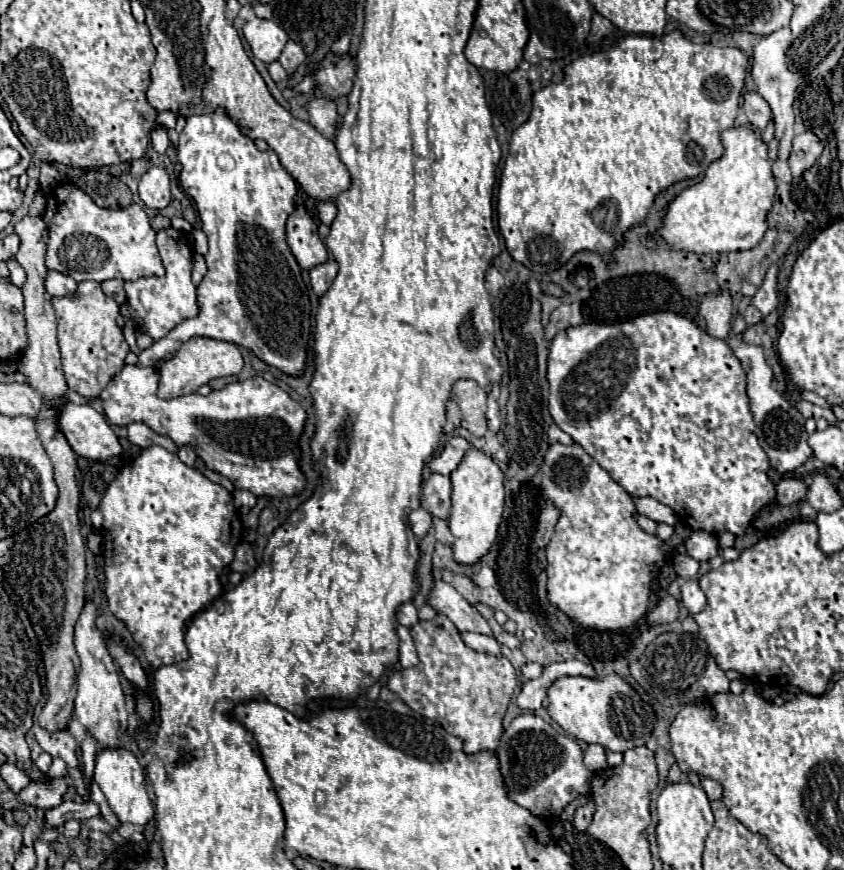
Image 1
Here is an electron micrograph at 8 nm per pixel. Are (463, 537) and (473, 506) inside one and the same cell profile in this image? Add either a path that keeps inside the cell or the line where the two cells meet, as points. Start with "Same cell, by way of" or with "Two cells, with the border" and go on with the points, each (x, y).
Same cell, by way of (472, 522)

